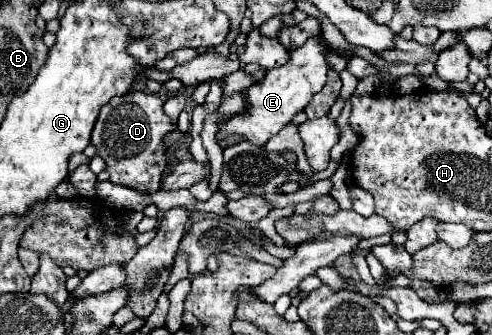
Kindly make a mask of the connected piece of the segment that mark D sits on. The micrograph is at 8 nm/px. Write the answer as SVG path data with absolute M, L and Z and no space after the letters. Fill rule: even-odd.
M128 91L100 109L98 121L92 129L92 145L106 161L106 171L110 173L112 183L132 187L142 193L156 193L172 163L164 143L164 137L172 131L176 131L176 123L162 111L160 97L146 91Z

